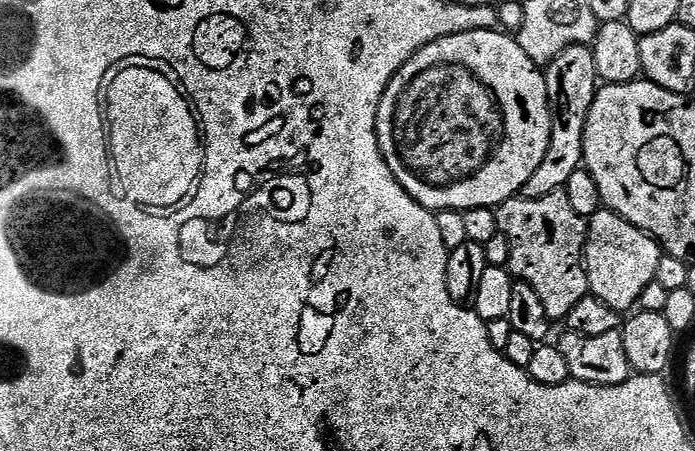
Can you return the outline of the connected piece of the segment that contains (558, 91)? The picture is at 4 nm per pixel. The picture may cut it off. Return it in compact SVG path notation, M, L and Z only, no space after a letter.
M575 44L549 61L544 70L547 98L551 108L550 146L546 158L525 184L522 194L538 198L563 189L574 170L583 165L585 120L598 91L598 77L591 45Z

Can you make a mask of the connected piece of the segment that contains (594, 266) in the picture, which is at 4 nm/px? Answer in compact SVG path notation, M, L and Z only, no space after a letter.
M601 210L588 220L584 268L588 272L591 295L602 298L606 306L614 306L614 310L622 314L635 309L640 295L653 287L661 255L660 245L647 232L621 218L617 212Z

